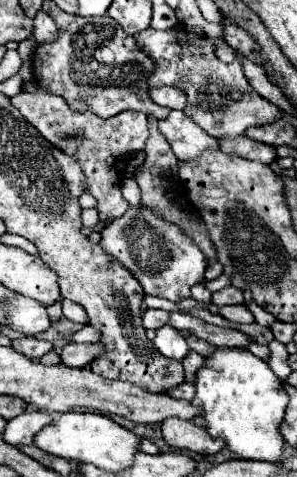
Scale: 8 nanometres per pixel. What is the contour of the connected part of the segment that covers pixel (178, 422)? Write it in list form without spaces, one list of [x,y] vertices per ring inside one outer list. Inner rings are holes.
[[[166,419],[166,423],[162,423],[162,437],[174,449],[200,455],[216,455],[226,445],[222,439],[210,437],[206,429],[182,419]]]

